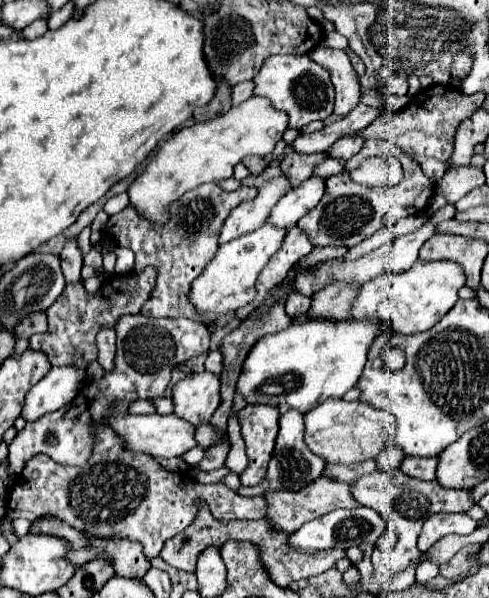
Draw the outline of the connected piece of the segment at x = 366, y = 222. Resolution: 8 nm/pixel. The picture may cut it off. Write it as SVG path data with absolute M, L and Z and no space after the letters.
M391 147L391 153L401 161L401 167L403 167L403 179L393 187L365 187L365 185L353 183L349 177L351 163L347 165L347 169L343 173L325 179L323 199L317 203L317 207L313 211L309 211L297 223L297 227L307 233L309 241L315 247L317 245L353 247L353 245L361 243L363 239L371 237L381 227L393 227L403 217L423 213L427 201L433 195L433 187L435 187L433 181L427 179L425 173L421 171L421 167L413 159L409 159L405 153L395 151L393 147Z

